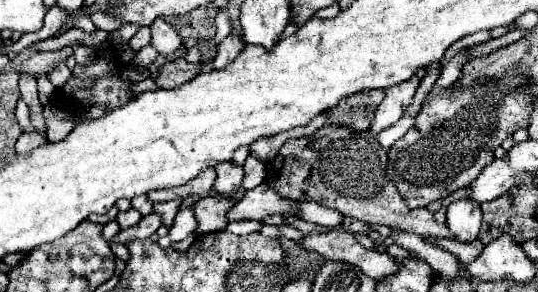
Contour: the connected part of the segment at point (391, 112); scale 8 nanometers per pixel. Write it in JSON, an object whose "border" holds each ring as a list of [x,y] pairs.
{"border":[[[419,70],[419,74],[413,74],[407,82],[401,82],[399,86],[391,86],[385,90],[385,98],[379,104],[375,112],[375,120],[371,124],[373,134],[393,126],[401,118],[403,110],[411,104],[411,98],[415,96],[415,90],[419,88],[419,82],[425,74],[427,74],[425,70]]]}

